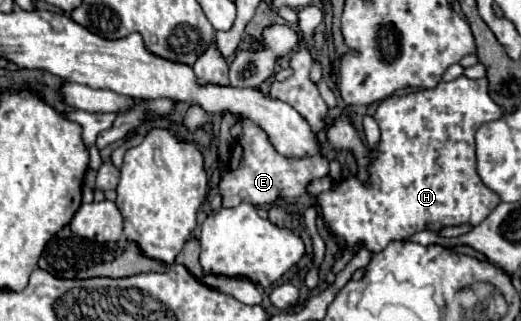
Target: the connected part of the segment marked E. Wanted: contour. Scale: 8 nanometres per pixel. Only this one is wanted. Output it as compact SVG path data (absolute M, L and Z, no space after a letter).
M243 121L243 135L237 139L231 161L229 173L219 183L219 193L223 197L223 207L237 207L241 201L251 203L255 207L271 205L279 197L301 197L305 195L305 187L313 179L321 179L329 173L329 163L323 155L305 157L305 159L285 159L275 153L273 145L267 141L265 133L253 125L251 121Z

